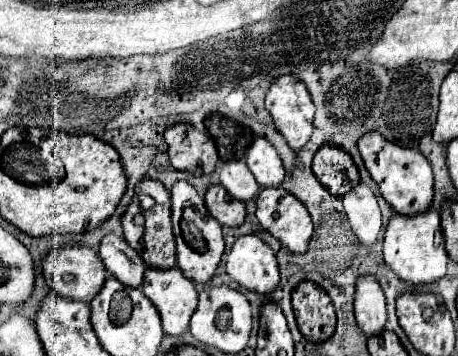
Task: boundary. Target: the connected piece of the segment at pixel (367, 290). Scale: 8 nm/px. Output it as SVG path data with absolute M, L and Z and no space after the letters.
M361 275L355 287L355 317L365 335L377 335L385 329L385 295L373 275Z

